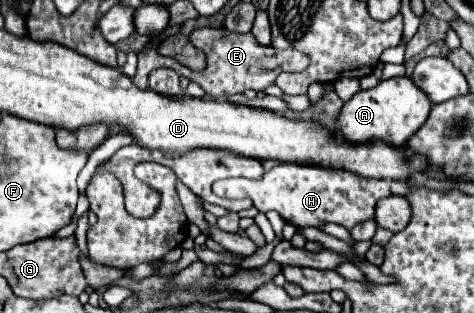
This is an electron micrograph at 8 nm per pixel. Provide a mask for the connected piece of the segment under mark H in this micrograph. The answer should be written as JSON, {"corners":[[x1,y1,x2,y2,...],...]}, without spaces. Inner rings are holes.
{"corners":[[278,164,268,170,258,180,248,178,226,178,218,180,212,186,216,196,222,198,250,198,260,212,276,210,286,222,296,228,314,226,322,228,324,224,340,224,352,230,356,224,372,220,374,208,380,198,390,196,390,186,384,180,374,180,374,184,366,184,360,178,354,178,348,172,324,170,324,168,308,168,296,164]]}

